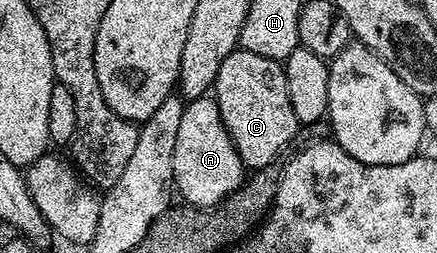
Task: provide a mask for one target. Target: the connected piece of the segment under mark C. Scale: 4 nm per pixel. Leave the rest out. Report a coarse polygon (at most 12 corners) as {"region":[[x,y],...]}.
{"region":[[236,48],[213,86],[248,170],[301,129],[280,62]]}

